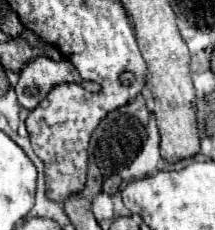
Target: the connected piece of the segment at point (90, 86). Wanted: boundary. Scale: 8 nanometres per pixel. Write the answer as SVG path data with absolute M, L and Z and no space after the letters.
M36 57L20 71L20 81L16 85L18 101L22 107L34 109L50 93L50 89L60 83L78 83L94 93L102 89L98 83L82 79L68 59L52 61L48 57Z

